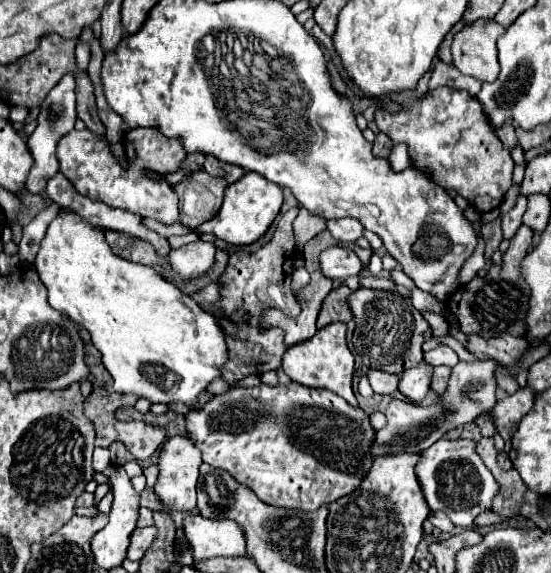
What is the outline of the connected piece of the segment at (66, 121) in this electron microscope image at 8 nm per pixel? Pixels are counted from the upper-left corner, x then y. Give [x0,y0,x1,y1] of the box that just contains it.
[25,73,77,195]

